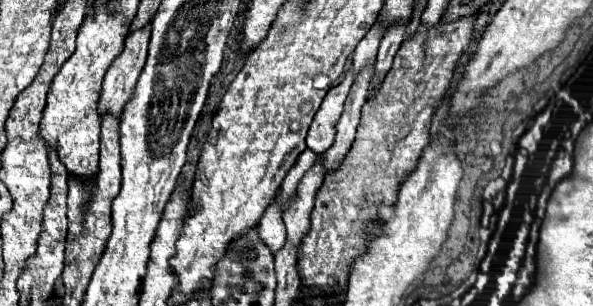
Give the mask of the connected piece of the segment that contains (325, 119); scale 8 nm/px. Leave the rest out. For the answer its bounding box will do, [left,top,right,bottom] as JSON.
[306,68,354,154]

